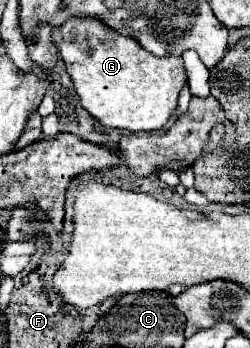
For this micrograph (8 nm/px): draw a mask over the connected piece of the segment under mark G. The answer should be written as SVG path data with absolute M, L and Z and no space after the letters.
M69 17L53 29L53 43L71 75L81 105L107 127L127 131L155 131L165 125L177 107L177 97L185 85L181 57L155 57L139 41L109 27L99 17Z

